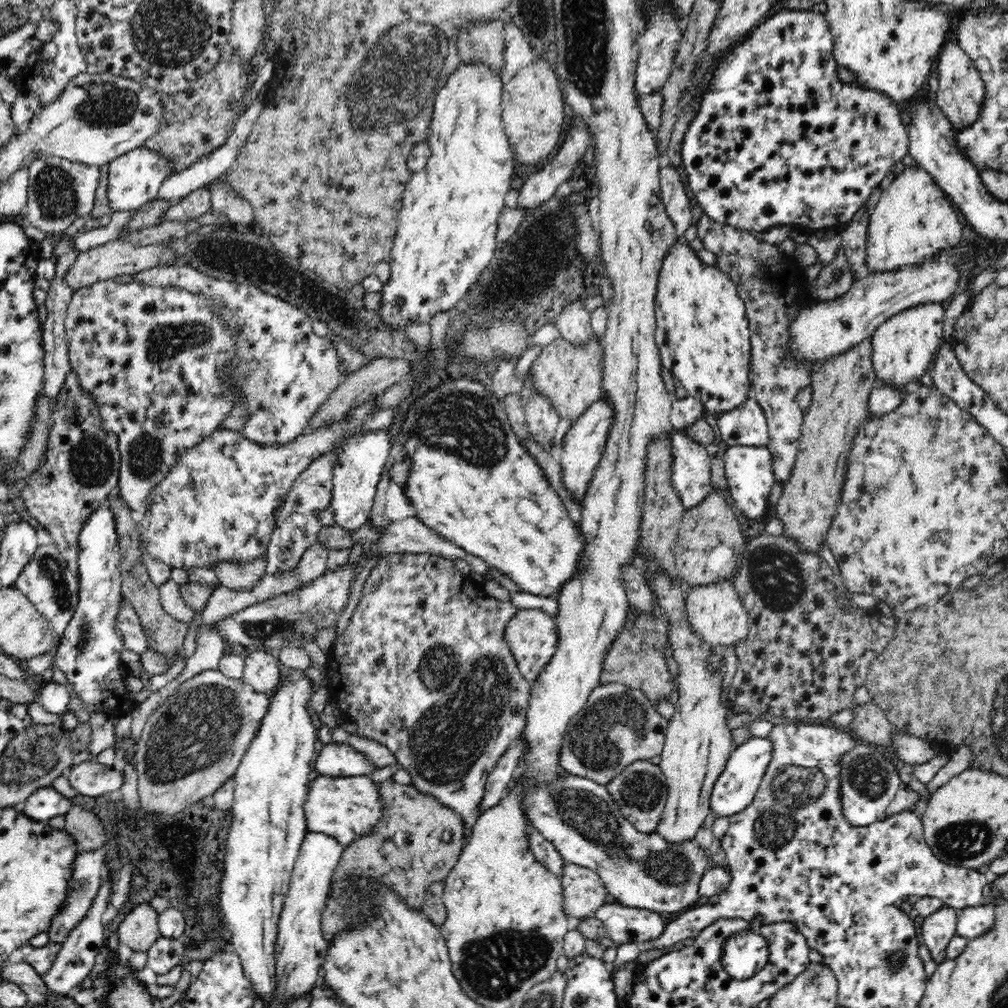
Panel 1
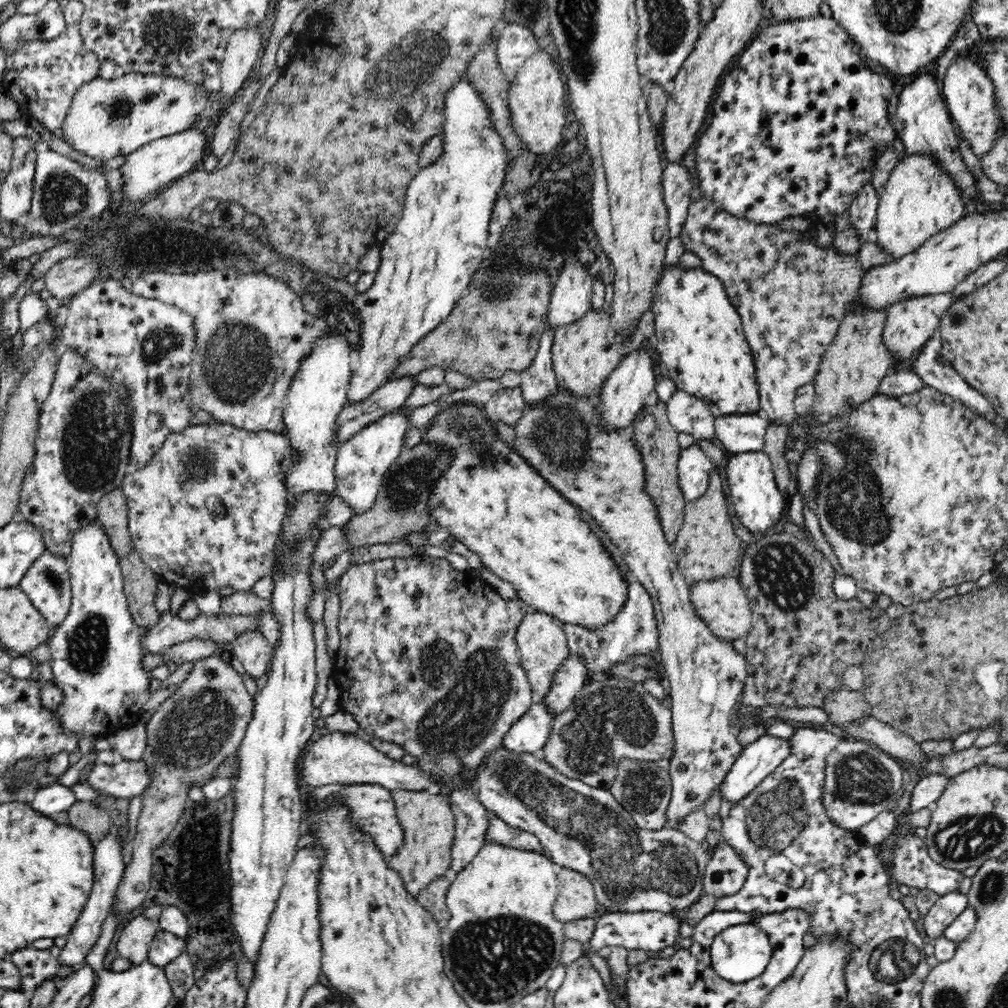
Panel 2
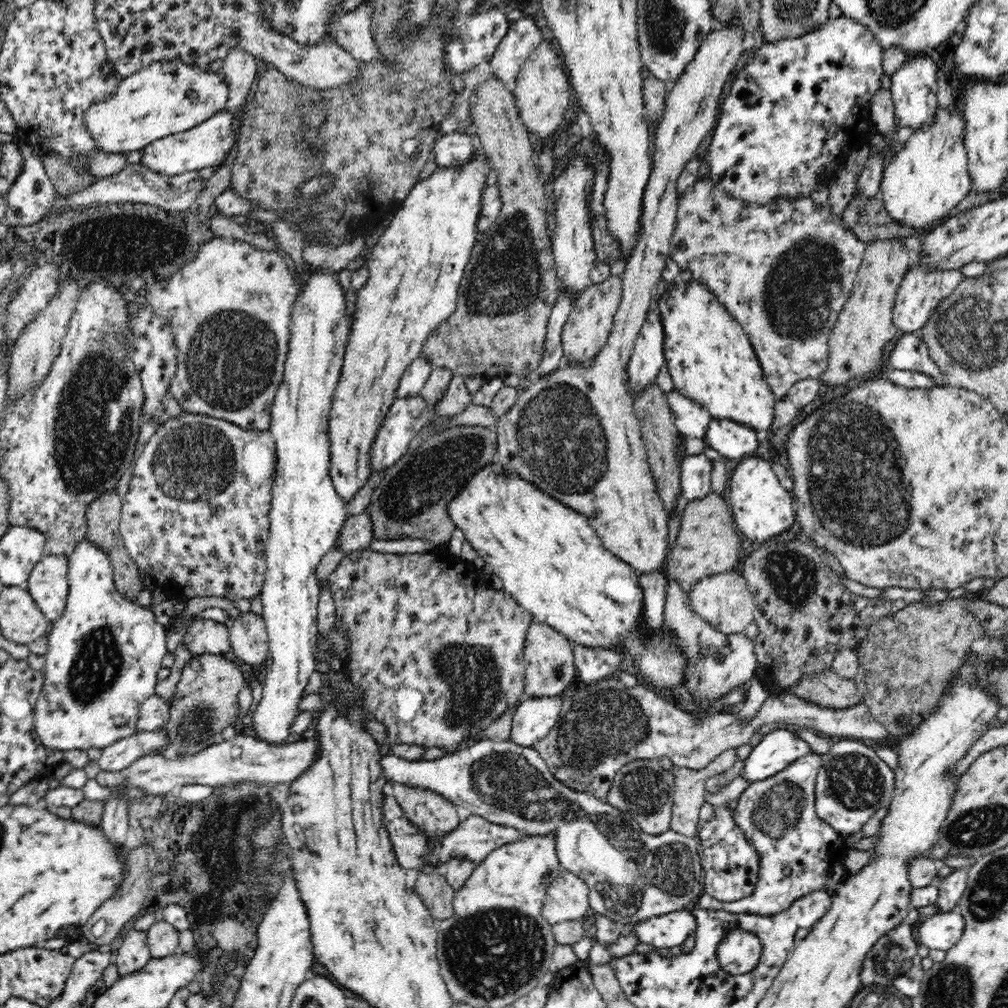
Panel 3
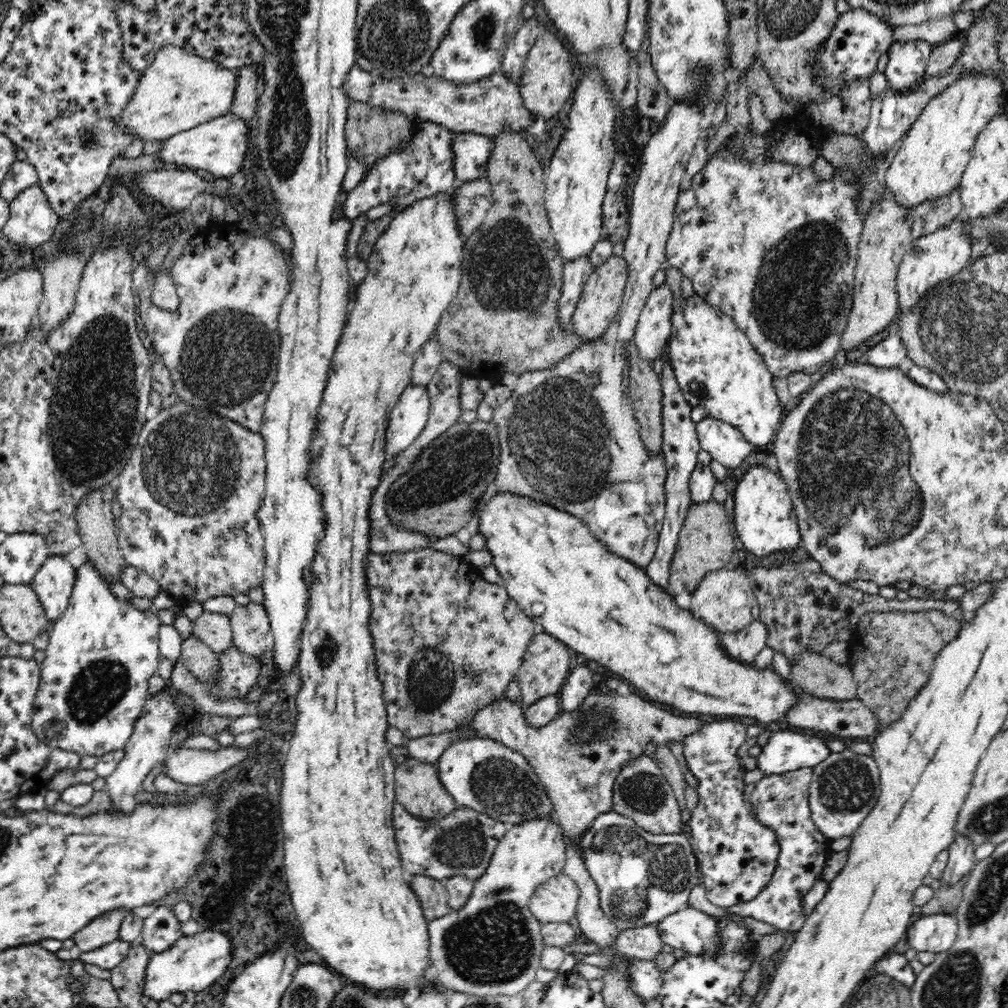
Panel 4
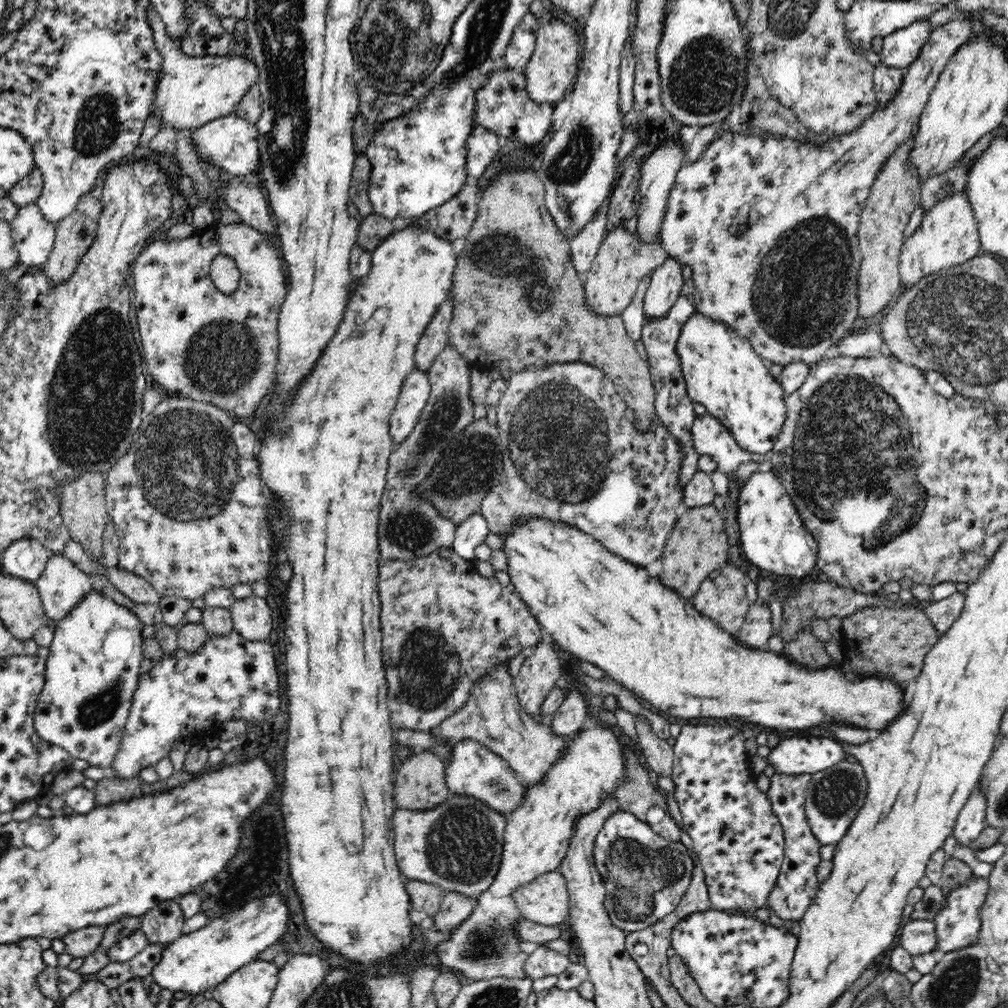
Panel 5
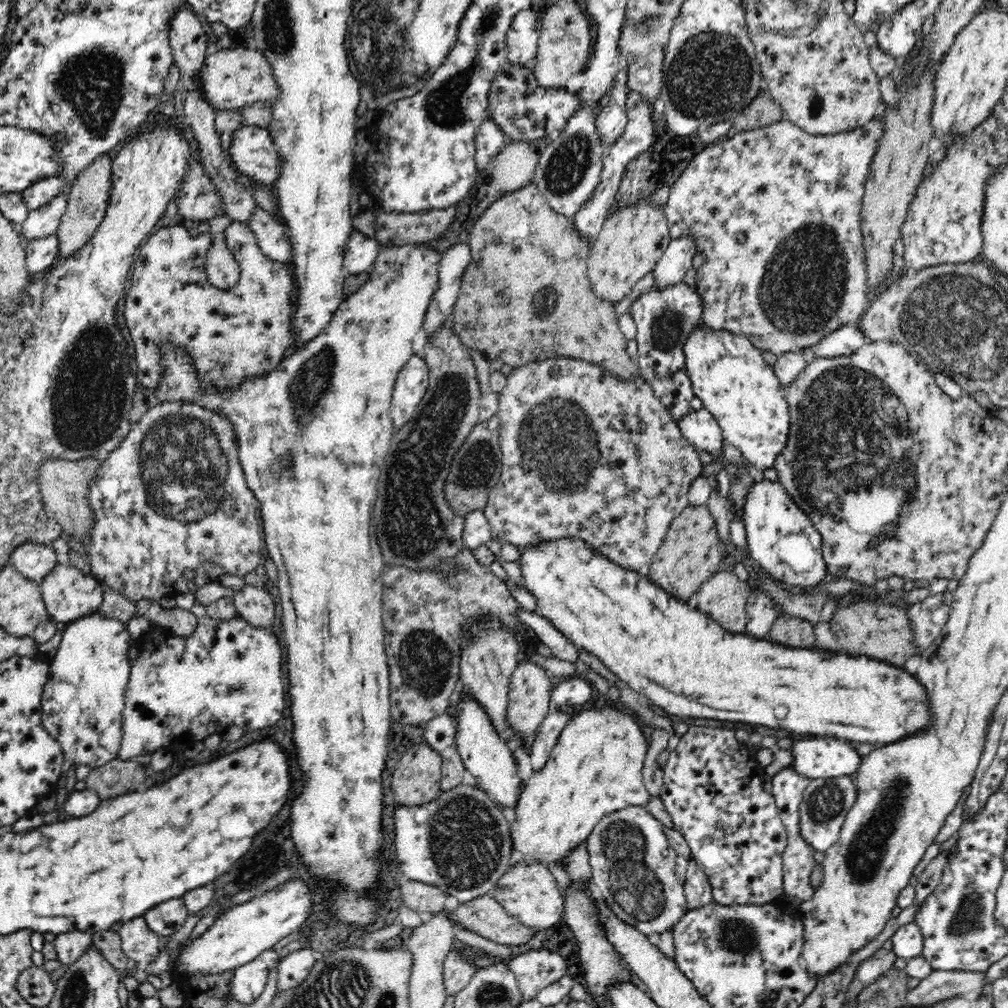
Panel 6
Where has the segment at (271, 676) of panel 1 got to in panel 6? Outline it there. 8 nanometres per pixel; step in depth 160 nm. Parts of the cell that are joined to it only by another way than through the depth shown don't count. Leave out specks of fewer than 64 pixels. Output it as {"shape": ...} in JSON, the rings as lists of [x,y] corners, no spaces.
{"shape":[[[245,584],[232,599],[238,618],[256,627],[273,627],[276,610],[272,595],[265,587]]]}

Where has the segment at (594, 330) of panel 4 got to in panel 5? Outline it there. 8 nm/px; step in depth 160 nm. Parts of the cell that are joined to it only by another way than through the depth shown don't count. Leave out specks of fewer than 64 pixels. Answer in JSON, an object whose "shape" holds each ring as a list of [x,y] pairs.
{"shape":[[[624,224],[614,226],[602,240],[602,244],[584,277],[585,297],[589,309],[604,316],[621,314],[632,302],[641,280],[658,268],[668,256],[659,234],[656,236],[656,240],[643,240],[637,229],[632,232]]]}

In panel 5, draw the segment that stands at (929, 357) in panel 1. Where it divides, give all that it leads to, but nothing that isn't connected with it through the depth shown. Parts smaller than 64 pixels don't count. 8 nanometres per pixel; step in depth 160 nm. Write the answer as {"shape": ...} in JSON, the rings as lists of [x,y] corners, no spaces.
{"shape":[[[965,188],[960,192],[950,194],[950,197],[944,196],[942,201],[934,204],[930,210],[926,210],[922,220],[914,232],[903,240],[901,246],[901,255],[899,258],[900,277],[904,287],[910,284],[918,283],[924,276],[950,268],[956,264],[965,263],[967,260],[983,253],[981,248],[981,238],[979,235],[978,225],[974,216],[974,211],[968,200]]]}

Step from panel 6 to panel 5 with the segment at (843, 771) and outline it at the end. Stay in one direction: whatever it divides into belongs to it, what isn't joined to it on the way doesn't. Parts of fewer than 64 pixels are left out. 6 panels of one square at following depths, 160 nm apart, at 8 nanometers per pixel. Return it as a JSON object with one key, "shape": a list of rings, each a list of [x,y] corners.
{"shape":[[[789,738],[783,740],[769,756],[776,772],[786,775],[815,775],[846,761],[843,744],[834,738]]]}

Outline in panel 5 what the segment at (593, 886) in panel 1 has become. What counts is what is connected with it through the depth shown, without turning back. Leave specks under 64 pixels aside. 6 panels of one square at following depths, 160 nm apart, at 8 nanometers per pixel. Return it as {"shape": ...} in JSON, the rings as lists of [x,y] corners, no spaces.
{"shape":[[[557,870],[536,876],[510,895],[522,918],[541,925],[559,925],[569,914],[566,879]]]}

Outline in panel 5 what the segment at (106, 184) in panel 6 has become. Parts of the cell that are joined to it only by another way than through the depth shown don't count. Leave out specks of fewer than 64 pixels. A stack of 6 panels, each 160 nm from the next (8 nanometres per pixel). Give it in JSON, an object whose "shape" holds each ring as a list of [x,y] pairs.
{"shape":[[[92,188],[86,194],[82,194],[80,200],[76,202],[74,210],[55,225],[55,243],[52,252],[49,254],[48,260],[39,269],[39,272],[46,275],[52,283],[62,283],[68,280],[74,274],[74,269],[78,266],[78,262],[82,260],[82,256],[86,254],[86,250],[93,243],[98,220],[100,220],[103,209],[102,201],[92,195],[94,189]]]}

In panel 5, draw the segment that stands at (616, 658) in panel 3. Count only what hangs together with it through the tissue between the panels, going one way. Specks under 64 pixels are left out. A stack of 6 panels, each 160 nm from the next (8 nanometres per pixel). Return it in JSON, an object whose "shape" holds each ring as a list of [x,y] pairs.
{"shape":[[[577,689],[568,691],[562,706],[559,706],[558,710],[546,720],[556,737],[568,737],[589,722],[586,698],[586,696],[580,697]]]}

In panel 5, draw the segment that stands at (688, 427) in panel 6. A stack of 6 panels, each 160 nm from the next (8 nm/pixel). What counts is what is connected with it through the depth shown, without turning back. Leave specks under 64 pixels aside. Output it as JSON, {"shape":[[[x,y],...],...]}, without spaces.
{"shape":[[[710,413],[696,416],[690,428],[692,445],[700,455],[711,456],[719,466],[719,470],[730,475],[742,462],[755,461],[761,469],[770,470],[770,463],[763,454],[756,454],[741,449],[730,431]]]}

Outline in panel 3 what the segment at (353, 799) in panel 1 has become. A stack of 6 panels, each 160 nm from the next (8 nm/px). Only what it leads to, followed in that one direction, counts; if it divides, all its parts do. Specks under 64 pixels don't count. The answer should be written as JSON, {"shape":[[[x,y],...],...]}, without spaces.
{"shape":[[[390,790],[386,792],[383,800],[383,823],[388,829],[400,866],[418,872],[426,870],[442,871],[444,865],[452,859],[468,860],[476,866],[484,861],[495,848],[525,838],[525,834],[515,828],[504,824],[491,823],[478,815],[466,816],[452,832],[446,832],[446,836],[442,836],[442,838],[429,838],[406,818],[400,803],[394,798]]]}

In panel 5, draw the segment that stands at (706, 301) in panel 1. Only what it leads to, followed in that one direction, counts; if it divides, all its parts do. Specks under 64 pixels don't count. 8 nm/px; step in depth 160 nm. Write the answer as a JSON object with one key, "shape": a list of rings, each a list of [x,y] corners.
{"shape":[[[696,312],[682,327],[677,340],[677,353],[687,393],[693,402],[703,404],[707,412],[730,431],[741,449],[763,455],[771,451],[787,417],[785,397],[782,385],[769,371],[764,359],[755,351],[751,342],[727,324],[716,322]]]}

